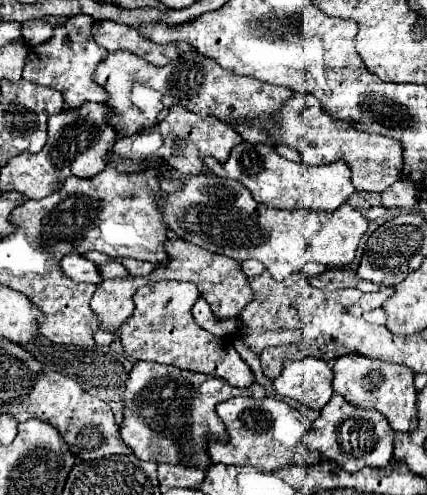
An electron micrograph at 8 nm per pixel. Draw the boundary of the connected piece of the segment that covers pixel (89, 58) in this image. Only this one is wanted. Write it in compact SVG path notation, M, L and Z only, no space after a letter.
M91 16L69 18L65 24L55 26L53 38L49 42L33 46L25 62L23 78L35 84L59 90L63 94L65 108L79 108L85 102L105 102L107 100L107 92L93 82L93 72L107 52L93 40L91 26L93 26Z

